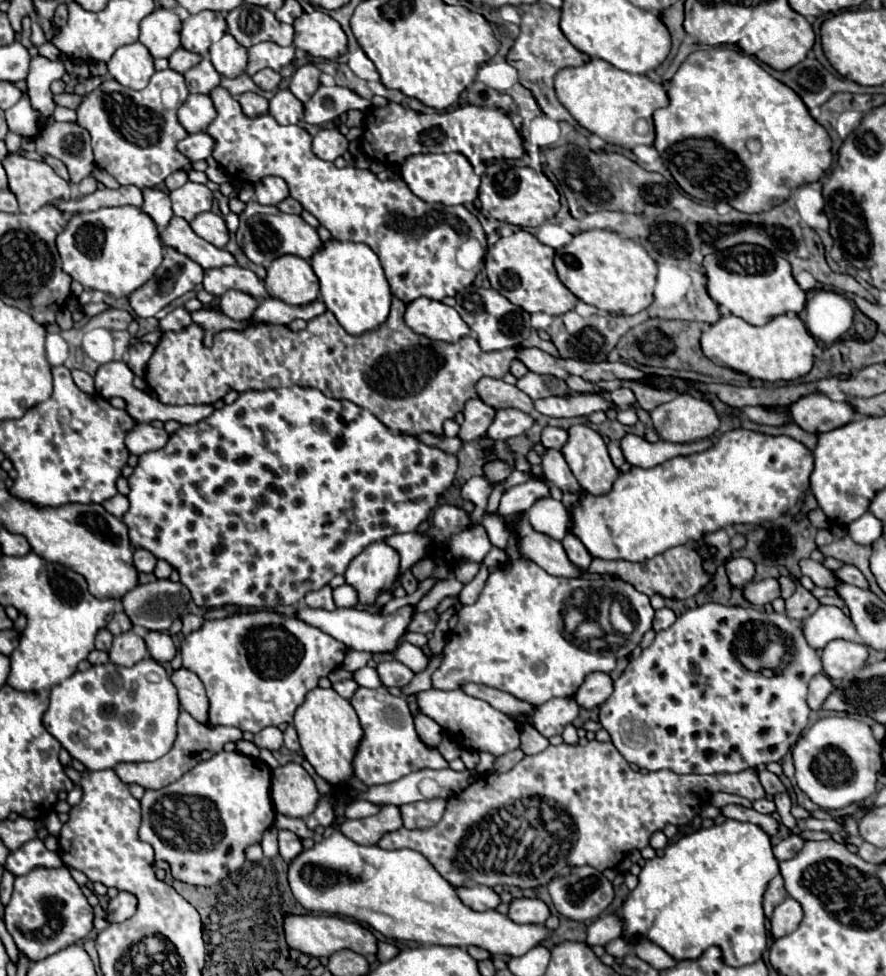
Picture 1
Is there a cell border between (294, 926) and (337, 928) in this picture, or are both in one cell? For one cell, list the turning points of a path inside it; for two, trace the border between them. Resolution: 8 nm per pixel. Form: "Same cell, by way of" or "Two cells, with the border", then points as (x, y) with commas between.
Same cell, by way of (321, 922)

